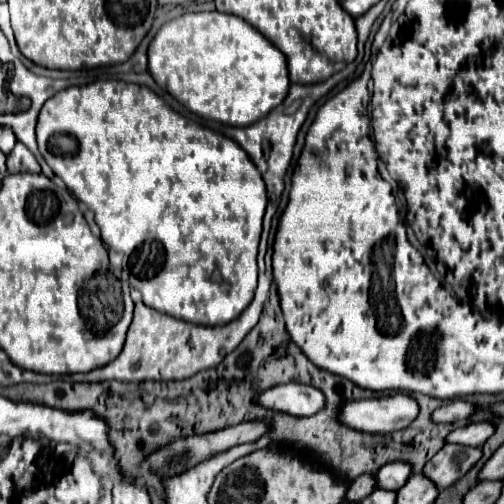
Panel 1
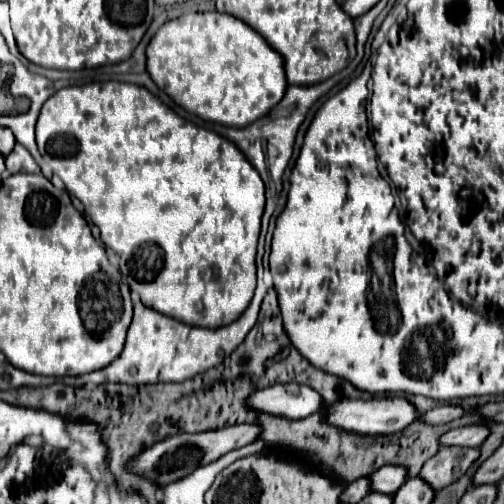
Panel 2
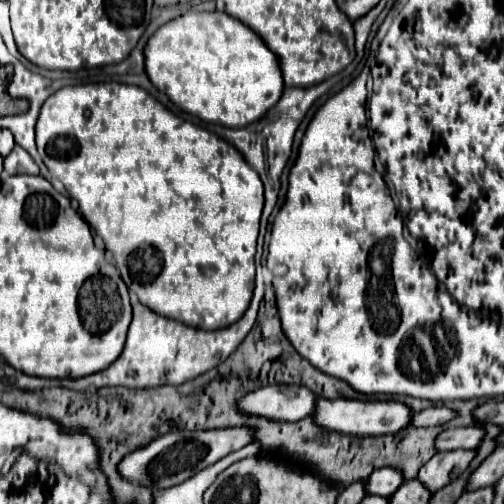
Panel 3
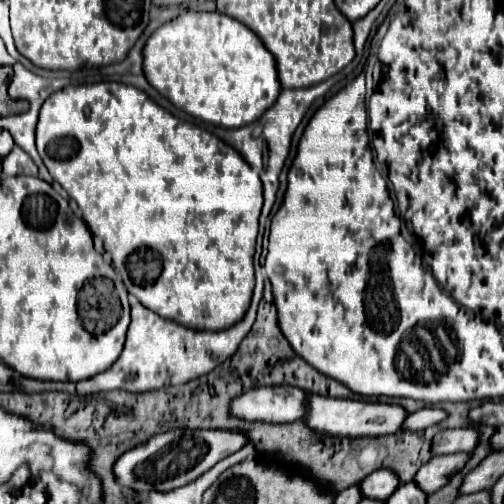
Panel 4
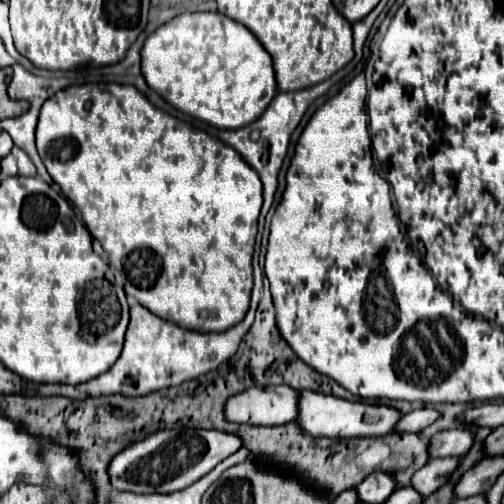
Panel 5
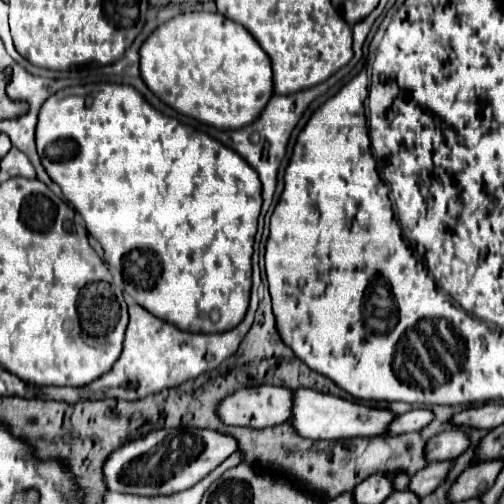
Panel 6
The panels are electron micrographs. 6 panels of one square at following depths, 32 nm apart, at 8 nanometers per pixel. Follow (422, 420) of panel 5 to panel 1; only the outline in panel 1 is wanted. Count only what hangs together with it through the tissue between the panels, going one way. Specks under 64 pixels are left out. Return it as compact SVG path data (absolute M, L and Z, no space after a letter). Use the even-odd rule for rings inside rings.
M454 400L454 402L448 402L444 406L440 406L438 410L434 410L432 414L432 420L434 422L456 422L456 420L466 420L474 414L476 406L472 402L466 402L466 400Z

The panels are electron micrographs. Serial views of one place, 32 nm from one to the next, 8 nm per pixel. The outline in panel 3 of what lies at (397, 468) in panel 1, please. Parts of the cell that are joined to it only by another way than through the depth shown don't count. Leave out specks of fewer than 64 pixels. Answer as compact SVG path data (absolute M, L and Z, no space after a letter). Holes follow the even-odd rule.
M380 468L372 472L372 476L368 476L366 492L378 494L378 496L392 496L392 492L396 492L396 488L400 488L402 482L404 482L404 474L400 470Z

